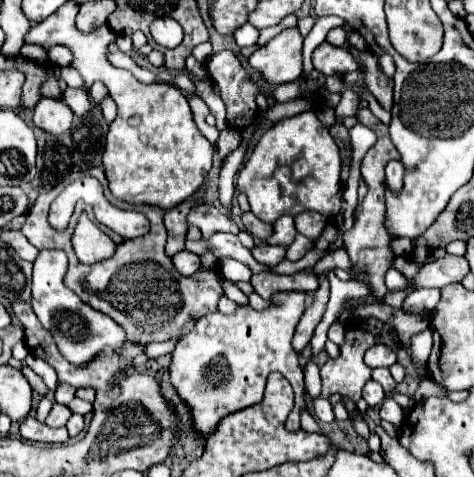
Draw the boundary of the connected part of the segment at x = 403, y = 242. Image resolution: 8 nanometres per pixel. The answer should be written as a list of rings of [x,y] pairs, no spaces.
[[[408,237],[394,238],[392,247],[396,249],[396,255],[406,255],[406,257],[412,255],[412,239],[408,239]]]

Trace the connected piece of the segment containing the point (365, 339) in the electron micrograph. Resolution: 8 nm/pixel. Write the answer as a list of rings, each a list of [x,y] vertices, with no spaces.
[[[354,323],[348,327],[344,343],[340,345],[340,355],[336,359],[328,359],[322,371],[322,397],[330,397],[332,393],[340,393],[354,403],[360,399],[364,383],[370,379],[370,367],[362,361],[368,347],[376,343],[374,335],[366,331],[362,325]]]

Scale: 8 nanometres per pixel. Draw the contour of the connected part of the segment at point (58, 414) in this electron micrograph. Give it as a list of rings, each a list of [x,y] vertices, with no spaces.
[[[54,403],[50,415],[46,417],[46,425],[48,427],[64,427],[66,421],[70,419],[72,411],[66,407],[66,405],[60,405],[60,403]]]

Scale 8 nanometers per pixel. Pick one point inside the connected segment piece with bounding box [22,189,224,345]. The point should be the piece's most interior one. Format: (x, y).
(139, 288)

